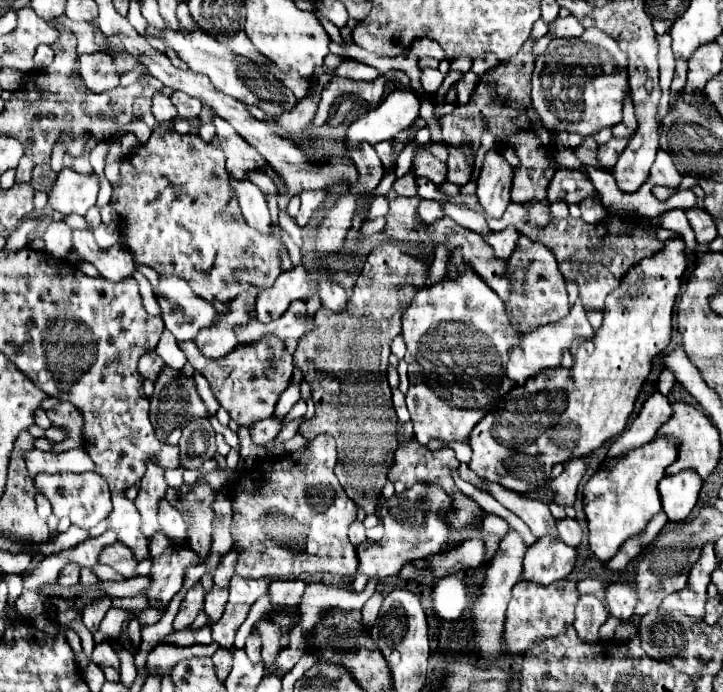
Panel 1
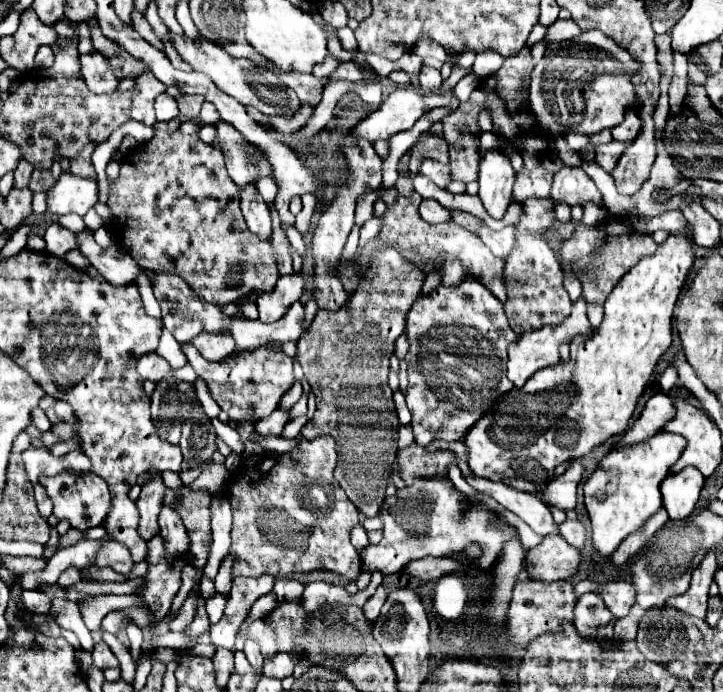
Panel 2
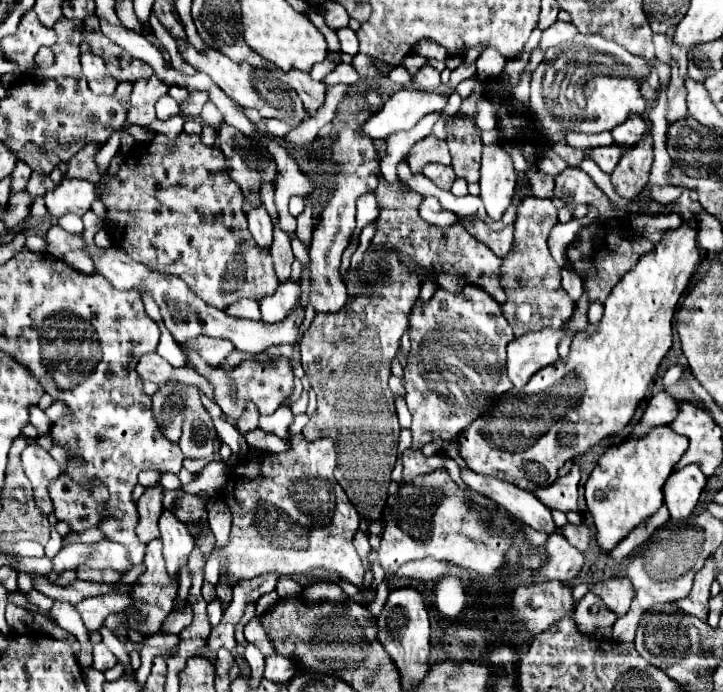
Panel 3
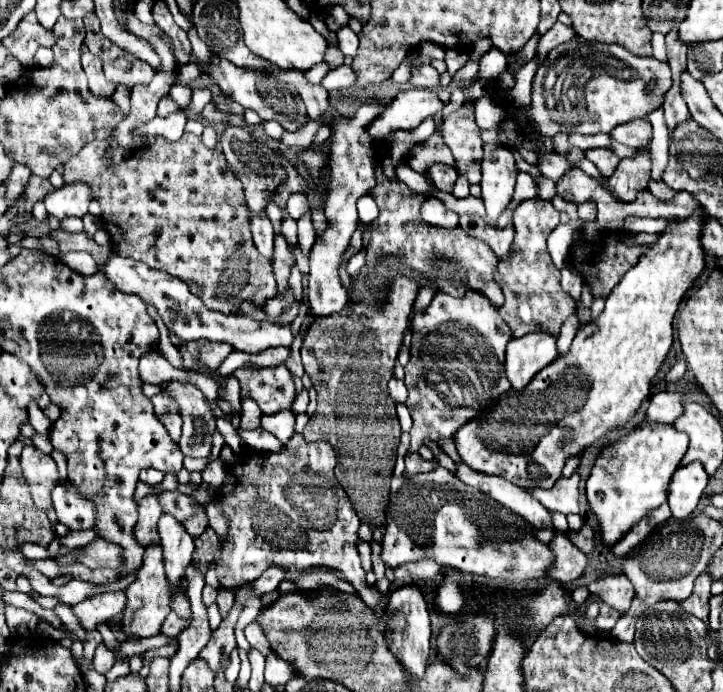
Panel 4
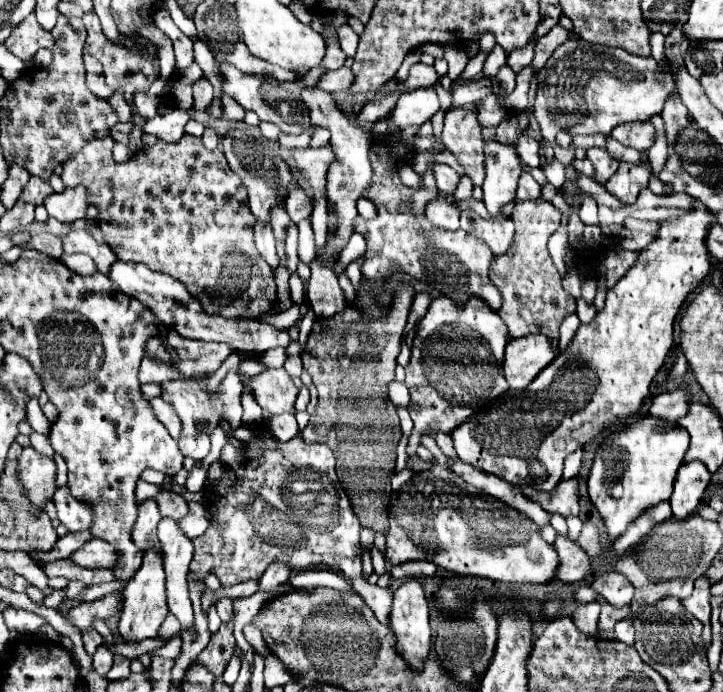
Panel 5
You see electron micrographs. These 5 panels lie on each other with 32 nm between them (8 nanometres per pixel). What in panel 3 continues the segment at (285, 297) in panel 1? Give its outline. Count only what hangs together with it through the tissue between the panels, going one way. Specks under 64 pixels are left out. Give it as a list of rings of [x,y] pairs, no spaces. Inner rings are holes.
[[[294,280],[280,282],[278,290],[272,296],[264,296],[258,302],[260,312],[262,312],[262,320],[264,322],[280,322],[282,318],[286,318],[286,314],[298,302],[300,290],[302,290],[302,282],[294,282]]]

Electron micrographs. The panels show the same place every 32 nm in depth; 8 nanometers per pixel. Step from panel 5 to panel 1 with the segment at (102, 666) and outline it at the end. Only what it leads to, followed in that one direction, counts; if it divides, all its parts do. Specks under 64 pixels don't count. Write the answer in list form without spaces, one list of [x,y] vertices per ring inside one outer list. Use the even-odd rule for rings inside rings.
[[[100,642],[96,644],[94,652],[92,652],[92,660],[100,666],[100,668],[106,668],[106,666],[112,666],[112,668],[120,668],[120,648],[110,644],[110,642]]]

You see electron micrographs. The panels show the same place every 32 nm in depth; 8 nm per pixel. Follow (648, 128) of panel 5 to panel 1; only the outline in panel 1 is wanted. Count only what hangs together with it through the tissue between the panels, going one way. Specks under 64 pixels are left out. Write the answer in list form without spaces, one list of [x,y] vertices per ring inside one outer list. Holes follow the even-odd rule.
[[[624,100],[624,112],[622,112],[622,122],[612,128],[616,138],[630,138],[636,132],[636,118],[634,118],[634,108],[630,100]]]

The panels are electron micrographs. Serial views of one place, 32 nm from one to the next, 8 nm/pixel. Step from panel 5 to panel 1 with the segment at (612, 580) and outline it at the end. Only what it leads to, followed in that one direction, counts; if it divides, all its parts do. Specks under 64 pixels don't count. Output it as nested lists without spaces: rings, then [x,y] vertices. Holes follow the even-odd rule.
[[[628,582],[610,584],[608,592],[606,592],[606,600],[608,600],[608,610],[612,616],[616,616],[620,620],[628,620],[634,612],[634,606],[638,604],[636,586],[628,584]]]

